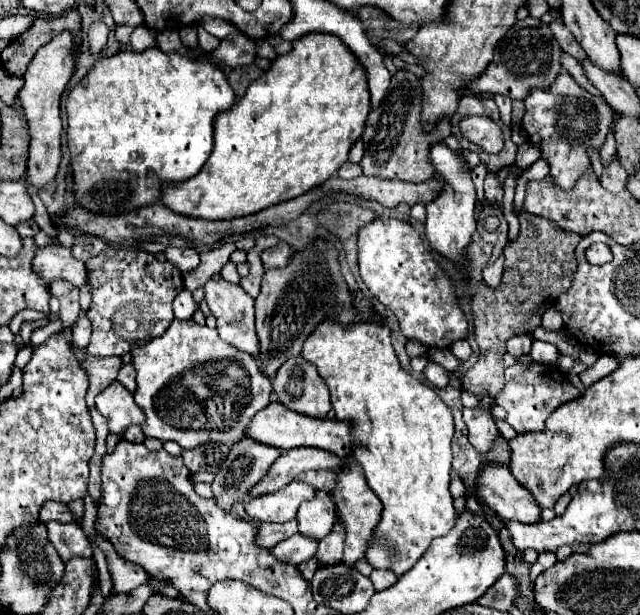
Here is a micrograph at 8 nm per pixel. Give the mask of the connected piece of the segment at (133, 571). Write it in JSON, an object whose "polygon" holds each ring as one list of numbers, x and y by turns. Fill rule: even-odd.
{"polygon":[[95,533,93,541,107,557,107,565,109,565,109,573,111,573,111,579,113,579,113,591,115,593,129,593,135,587,149,581,149,575,139,565,127,563,125,559,121,559,115,553,113,545,101,533]]}

